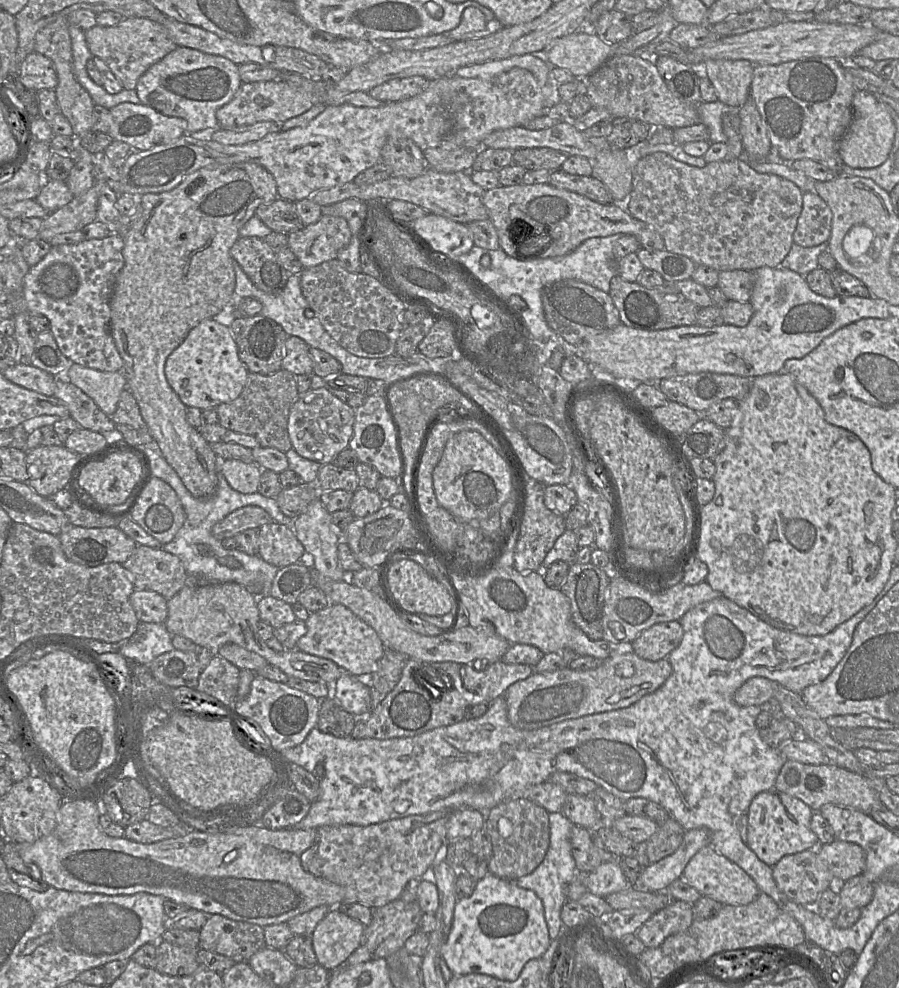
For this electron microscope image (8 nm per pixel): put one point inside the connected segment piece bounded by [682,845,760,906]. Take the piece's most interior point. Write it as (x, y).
(713, 875)

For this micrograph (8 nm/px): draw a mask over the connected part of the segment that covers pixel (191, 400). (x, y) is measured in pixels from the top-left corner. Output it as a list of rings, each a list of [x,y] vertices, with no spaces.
[[[218,314],[212,319],[201,321],[190,330],[185,340],[166,360],[164,368],[166,379],[186,407],[196,407],[200,410],[216,409],[222,403],[234,401],[246,384],[249,371],[239,358],[237,344],[229,329],[230,322],[223,319],[223,316],[224,314]]]

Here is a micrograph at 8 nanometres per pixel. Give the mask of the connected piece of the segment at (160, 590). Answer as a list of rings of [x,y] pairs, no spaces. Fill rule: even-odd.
[[[138,545],[122,566],[130,575],[135,590],[154,591],[167,600],[189,583],[181,560],[162,548]]]

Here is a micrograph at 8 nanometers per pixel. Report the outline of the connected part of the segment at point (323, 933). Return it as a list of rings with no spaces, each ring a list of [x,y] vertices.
[[[331,908],[311,934],[317,964],[331,972],[346,963],[348,957],[363,943],[365,926],[346,915],[340,908]]]

